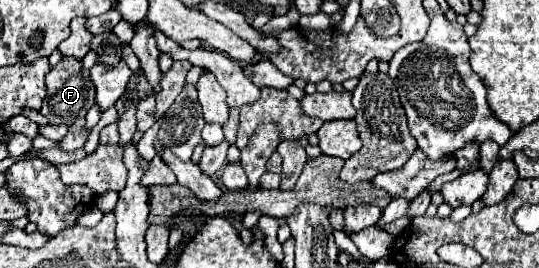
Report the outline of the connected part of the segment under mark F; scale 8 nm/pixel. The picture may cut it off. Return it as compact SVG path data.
M74 58L60 60L46 76L46 88L48 94L42 102L40 114L48 120L48 124L74 124L78 118L84 118L86 112L94 106L94 84L90 82L88 70L82 70L82 64Z

